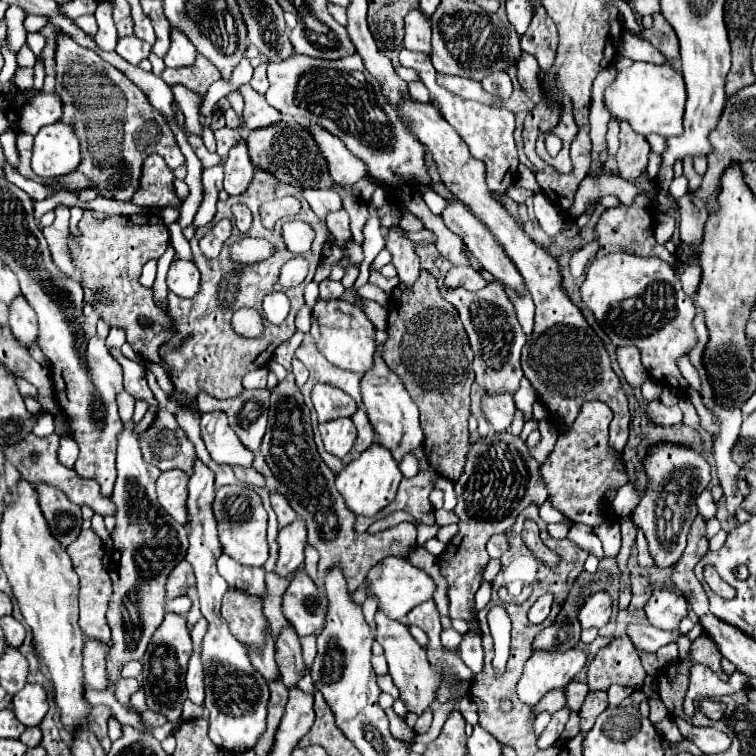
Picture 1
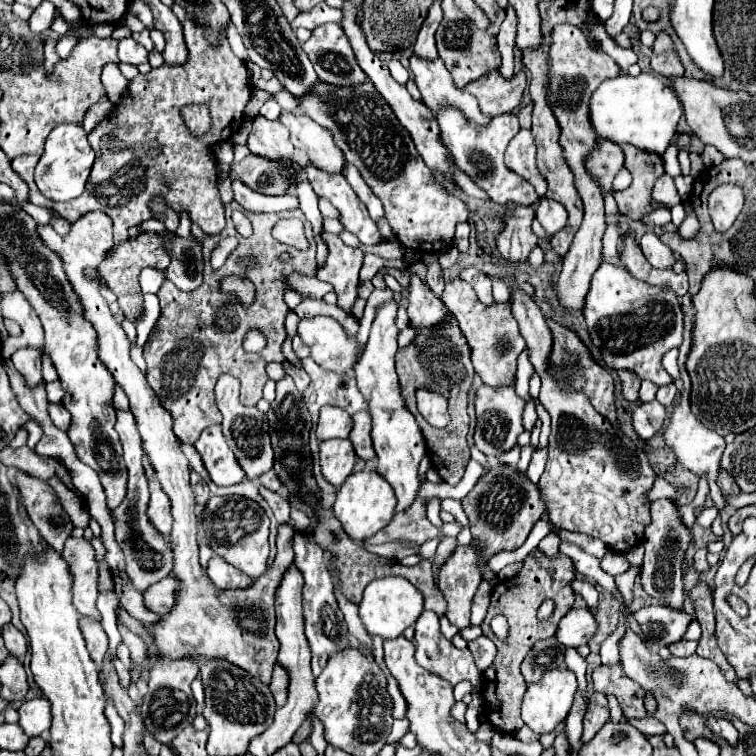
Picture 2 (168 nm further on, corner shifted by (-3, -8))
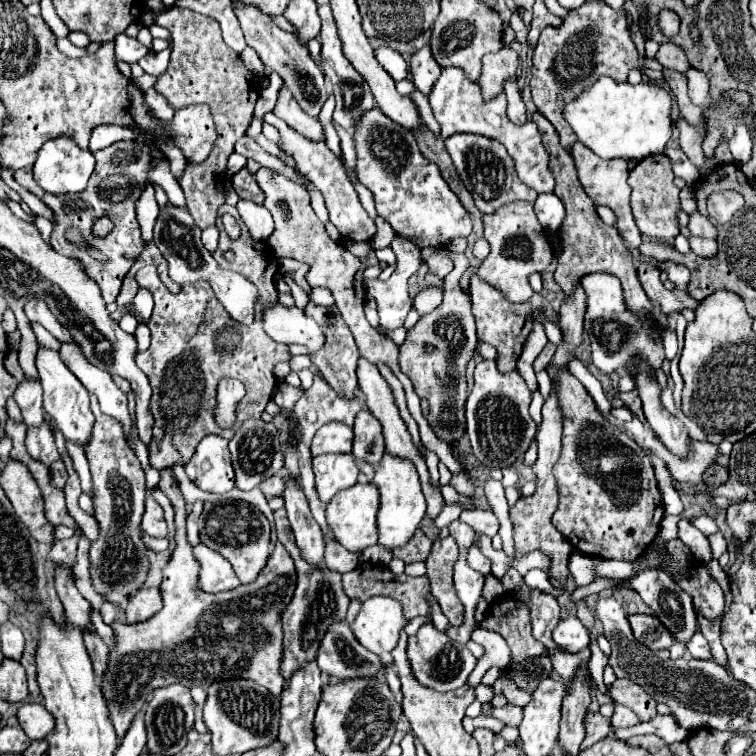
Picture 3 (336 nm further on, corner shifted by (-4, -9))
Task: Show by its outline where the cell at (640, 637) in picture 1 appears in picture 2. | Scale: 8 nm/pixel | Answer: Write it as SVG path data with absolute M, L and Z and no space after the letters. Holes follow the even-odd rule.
M679 641L671 647L671 653L673 655L679 655L679 657L687 657L687 655L695 655L695 649L697 649L697 641Z

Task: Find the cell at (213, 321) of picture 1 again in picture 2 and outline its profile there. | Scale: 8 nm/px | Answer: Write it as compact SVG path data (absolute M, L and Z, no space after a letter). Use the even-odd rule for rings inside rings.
M267 213L267 215L247 215L253 223L253 235L249 239L237 237L239 247L227 259L221 269L211 269L209 261L205 263L205 281L195 291L183 293L169 280L163 283L157 297L161 303L161 317L155 325L153 335L145 343L145 361L147 361L147 381L157 393L161 405L173 417L173 433L181 443L195 443L201 431L209 425L221 423L221 413L215 405L213 387L221 373L229 373L241 381L240 402L243 405L255 405L263 395L263 387L269 381L265 373L265 365L269 361L283 361L281 345L287 337L285 331L285 301L283 293L287 289L287 275L291 271L303 271L313 275L317 267L317 243L313 239L311 223L305 223L305 235L309 239L307 251L289 249L291 259L287 263L279 261L279 253L275 253L275 239L271 237L273 225L283 219L283 213ZM253 257L253 267L243 267L237 259ZM225 275L245 275L255 283L257 301L245 309L233 297L219 293L217 281ZM249 331L261 331L267 339L265 349L257 353L247 353L241 343Z

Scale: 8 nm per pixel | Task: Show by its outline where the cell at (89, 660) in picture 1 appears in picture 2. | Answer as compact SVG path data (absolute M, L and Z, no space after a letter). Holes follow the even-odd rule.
M81 617L79 627L83 633L83 639L87 641L87 649L91 653L91 659L95 661L97 669L103 665L107 655L107 633L103 631L101 623L91 617Z

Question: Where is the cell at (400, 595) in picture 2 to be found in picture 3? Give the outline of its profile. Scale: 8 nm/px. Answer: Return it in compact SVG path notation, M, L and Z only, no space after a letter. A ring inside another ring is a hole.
M370 596L362 602L356 622L350 628L370 652L388 656L396 648L400 630L406 622L400 600L392 600L390 596Z

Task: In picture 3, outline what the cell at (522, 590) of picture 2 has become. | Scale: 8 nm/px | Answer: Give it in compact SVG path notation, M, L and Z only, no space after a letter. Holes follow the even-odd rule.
M522 600L516 606L494 602L486 618L480 622L480 626L498 632L508 642L512 650L508 668L512 668L516 662L522 662L524 658L530 658L528 654L546 652L546 646L532 636L530 606Z

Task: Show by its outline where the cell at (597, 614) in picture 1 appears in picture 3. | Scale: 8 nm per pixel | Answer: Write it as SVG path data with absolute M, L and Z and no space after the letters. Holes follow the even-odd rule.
M568 616L560 620L560 624L552 632L552 638L558 646L566 648L568 652L580 652L590 644L590 632L578 616Z

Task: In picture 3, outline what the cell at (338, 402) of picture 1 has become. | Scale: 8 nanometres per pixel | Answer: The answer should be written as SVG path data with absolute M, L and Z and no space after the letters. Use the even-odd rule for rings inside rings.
M324 424L324 428L320 428L312 440L312 456L328 452L350 452L352 436L352 428L346 424Z

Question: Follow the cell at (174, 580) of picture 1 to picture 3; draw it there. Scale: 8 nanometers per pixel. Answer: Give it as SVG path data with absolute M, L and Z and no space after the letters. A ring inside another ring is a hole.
M142 588L136 592L136 596L130 598L130 604L126 608L126 622L142 622L148 620L152 614L158 614L162 608L162 596L160 588Z

